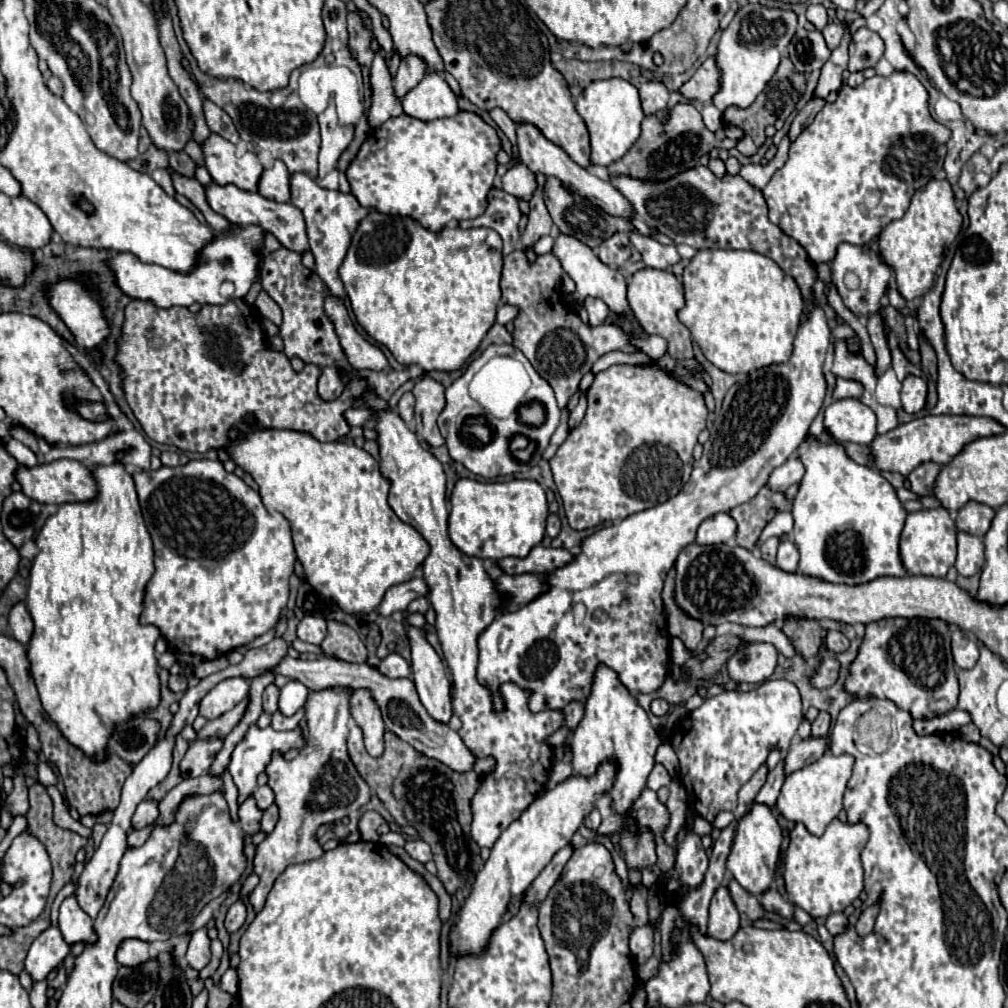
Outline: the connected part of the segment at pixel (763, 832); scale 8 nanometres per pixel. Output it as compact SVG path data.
M755 804L753 810L737 826L733 848L731 848L731 854L727 858L727 870L731 870L731 876L749 894L755 894L755 896L763 894L771 888L771 884L775 880L779 848L781 848L781 828L779 828L777 818L773 816L769 806Z

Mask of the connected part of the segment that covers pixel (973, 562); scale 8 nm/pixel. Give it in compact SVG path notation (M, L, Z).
M957 532L957 560L955 560L957 572L961 576L973 576L983 568L983 564L985 564L983 540L967 532Z

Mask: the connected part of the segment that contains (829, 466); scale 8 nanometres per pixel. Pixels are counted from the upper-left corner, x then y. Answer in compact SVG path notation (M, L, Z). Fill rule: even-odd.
M807 438L799 456L805 464L805 478L799 484L799 492L793 498L793 542L801 554L799 570L809 576L817 576L829 582L859 586L881 576L909 576L899 556L899 536L907 518L905 508L895 496L893 486L871 466L855 464L837 442L817 442Z

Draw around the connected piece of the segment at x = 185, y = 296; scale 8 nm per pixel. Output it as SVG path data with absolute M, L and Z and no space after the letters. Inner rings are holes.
M259 226L233 228L229 234L217 234L215 240L201 252L201 266L197 266L193 274L177 274L157 264L143 264L133 254L117 254L111 260L111 266L117 272L119 288L137 300L151 300L161 308L191 306L193 302L219 306L227 304L231 298L243 298L251 288L251 284L257 280L259 256L255 254L255 250L263 248L261 240L263 240L263 230ZM225 282L231 282L235 286L229 298L221 294L221 286Z

